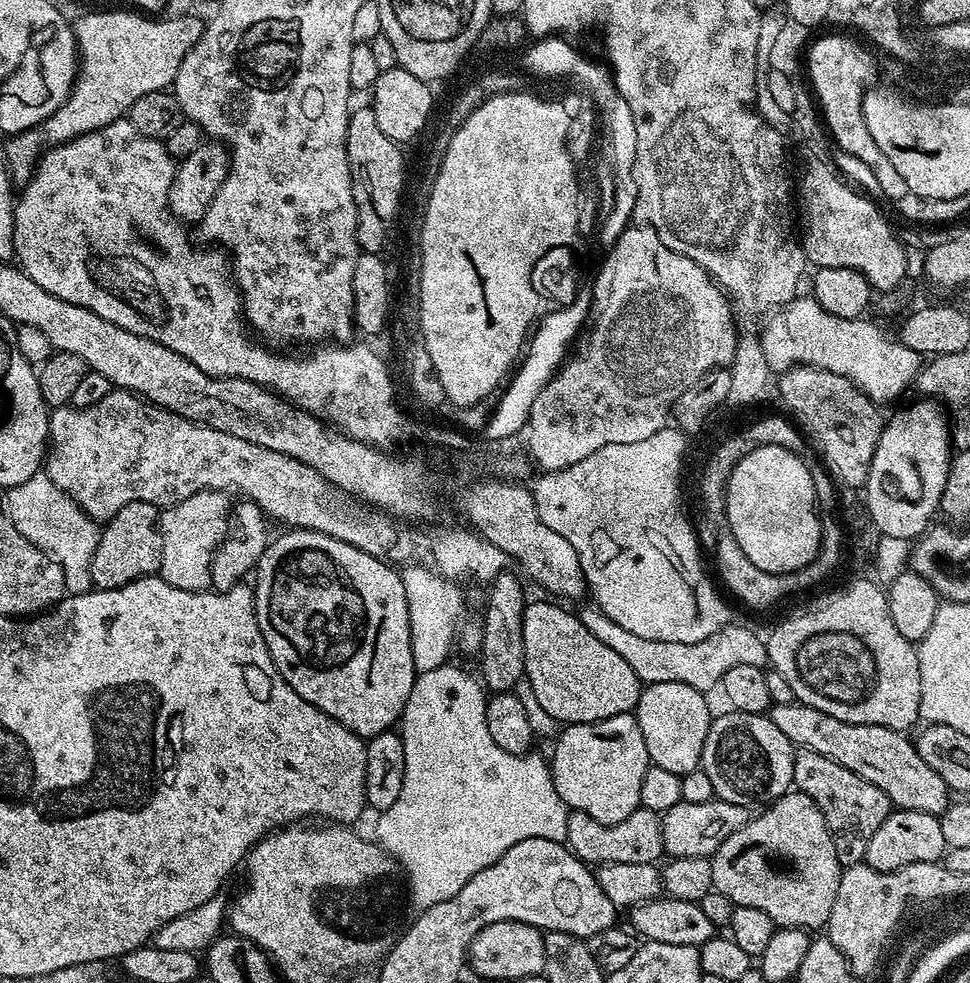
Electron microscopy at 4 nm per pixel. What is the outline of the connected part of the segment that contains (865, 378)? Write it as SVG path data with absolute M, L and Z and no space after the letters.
M808 294L797 295L795 300L783 305L771 317L772 321L762 328L762 343L766 354L766 362L773 373L783 374L789 368L821 368L827 372L833 372L844 376L854 386L863 390L870 399L883 402L883 400L896 400L907 388L911 389L916 383L916 377L922 371L922 357L919 352L910 350L899 339L884 336L884 332L876 324L871 324L868 318L851 320L850 318L838 318L822 306Z

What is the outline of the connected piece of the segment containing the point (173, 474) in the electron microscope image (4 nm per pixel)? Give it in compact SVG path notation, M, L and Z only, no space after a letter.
M113 390L106 398L102 398L102 402L98 402L89 408L65 406L55 409L49 415L46 475L68 496L74 498L80 509L97 522L107 522L114 514L118 514L118 510L122 510L122 506L126 506L130 502L150 502L156 505L157 509L163 510L171 508L173 504L182 502L199 492L222 492L225 490L232 494L241 492L239 494L241 497L254 501L273 521L275 521L274 519L281 520L284 526L309 528L315 532L322 532L326 522L330 522L330 524L332 522L340 522L340 518L342 516L350 516L352 510L362 510L362 512L366 510L366 514L374 514L377 511L375 507L369 506L367 503L341 492L339 488L336 488L322 474L318 474L318 470L306 466L298 458L290 458L286 454L278 454L278 450L266 450L266 446L258 446L254 442L246 442L246 438L234 438L234 434L222 434L222 430L214 430L205 424L195 424L193 420L182 418L178 414L171 412L168 408L160 408L157 404L152 404L151 401L145 400L143 396L137 396L134 392L123 390Z

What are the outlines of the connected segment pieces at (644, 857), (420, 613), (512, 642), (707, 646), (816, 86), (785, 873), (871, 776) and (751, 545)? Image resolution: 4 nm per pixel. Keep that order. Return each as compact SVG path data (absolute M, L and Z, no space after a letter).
M637 808L630 818L617 824L594 822L590 814L569 811L566 822L566 843L568 849L584 864L599 866L616 862L642 862L650 864L659 861L664 847L662 846L662 830L660 816L645 808Z
M408 566L408 569L403 569L402 575L406 586L408 609L410 610L410 648L414 650L416 671L421 673L426 670L438 670L438 666L449 663L451 656L448 655L452 652L452 646L454 650L454 645L458 640L458 633L462 628L460 619L464 616L464 596L457 587L459 585L451 579L445 579L427 566L412 567L416 566Z
M505 570L498 573L486 588L488 601L484 604L484 625L480 624L478 628L481 634L478 676L485 689L492 694L511 692L519 680L521 683L525 679L526 646L522 642L522 618L526 599L524 600L524 586L519 579L521 577L515 571Z
M589 604L578 615L581 622L600 642L617 651L630 665L636 677L645 685L658 682L683 682L702 693L709 693L719 685L721 678L733 666L748 665L765 667L767 665L767 643L754 631L729 622L722 630L716 631L710 638L696 643L658 642L641 638L630 630L624 630L612 619L606 618L595 605Z
M824 36L821 40L815 40L811 41L806 52L806 70L808 66L808 76L812 79L810 88L835 147L837 144L846 155L853 156L858 163L868 167L873 182L880 187L881 194L888 202L902 198L908 193L906 182L902 174L894 170L890 158L882 154L878 142L870 138L870 130L866 130L866 118L862 114L864 93L873 83L872 75L876 72L871 54L848 36Z
M789 790L761 812L764 812L761 816L760 813L753 815L750 823L742 826L742 830L734 830L734 834L730 834L710 858L713 889L726 894L733 905L766 910L766 914L770 914L770 918L781 928L823 929L834 906L834 894L838 894L842 865L838 862L832 835L822 818L822 810L818 810L818 806L806 794Z
M799 702L773 704L770 719L797 749L822 754L822 758L830 758L830 762L838 762L838 766L846 766L846 770L858 774L858 778L874 782L874 786L889 796L897 809L918 810L938 817L948 809L948 784L942 782L926 762L922 762L915 743L907 740L909 737L905 733L877 724L842 722L842 718L822 714L822 710L814 710L814 706Z
M762 446L758 450L750 450L728 479L728 493L724 499L724 514L728 518L727 531L738 542L742 554L758 566L758 570L767 572L796 572L806 567L818 551L818 540L808 533L808 519L812 516L812 508L817 507L814 478L810 478L810 470L801 456L795 456L790 450L782 450L782 446Z

